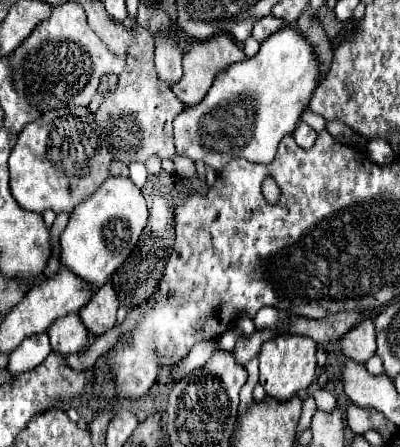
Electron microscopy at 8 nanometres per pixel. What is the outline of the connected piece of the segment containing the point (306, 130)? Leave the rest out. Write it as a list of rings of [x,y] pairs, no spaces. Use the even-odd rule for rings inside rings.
[[[300,122],[298,128],[294,130],[294,138],[296,138],[298,146],[302,146],[302,148],[310,148],[310,146],[314,144],[314,140],[316,140],[316,132],[314,132],[312,126]]]

